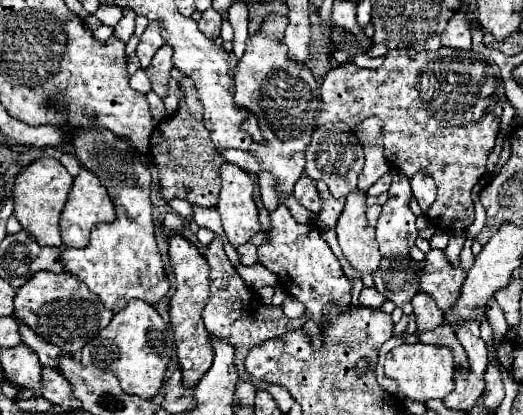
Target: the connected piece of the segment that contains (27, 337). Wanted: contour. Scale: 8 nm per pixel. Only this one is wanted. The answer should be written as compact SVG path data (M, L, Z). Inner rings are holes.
M19 322L19 324L21 324L21 340L39 356L41 364L47 366L47 368L53 368L53 370L61 372L61 370L59 370L59 354L61 354L63 350L61 350L59 346L51 346L47 340L43 340L43 338L37 336L33 330L29 330L23 322Z

